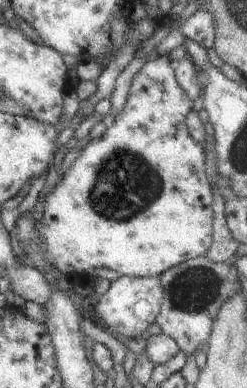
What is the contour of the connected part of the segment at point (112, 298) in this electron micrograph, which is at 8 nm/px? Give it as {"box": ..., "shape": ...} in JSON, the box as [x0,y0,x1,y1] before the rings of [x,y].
{"box":[92,276,163,339],"shape":[[[120,276],[111,282],[111,286],[103,295],[98,297],[97,303],[92,309],[99,316],[99,319],[107,325],[111,335],[137,339],[139,335],[143,335],[155,323],[160,312],[162,297],[163,289],[161,289],[159,276]]]}

